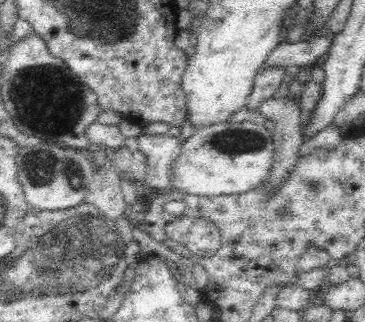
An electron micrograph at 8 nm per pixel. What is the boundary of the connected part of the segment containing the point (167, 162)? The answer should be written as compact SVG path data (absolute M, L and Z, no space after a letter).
M145 126L136 139L138 149L147 160L148 173L143 181L152 188L170 189L171 164L180 152L180 139L168 134L151 134Z

